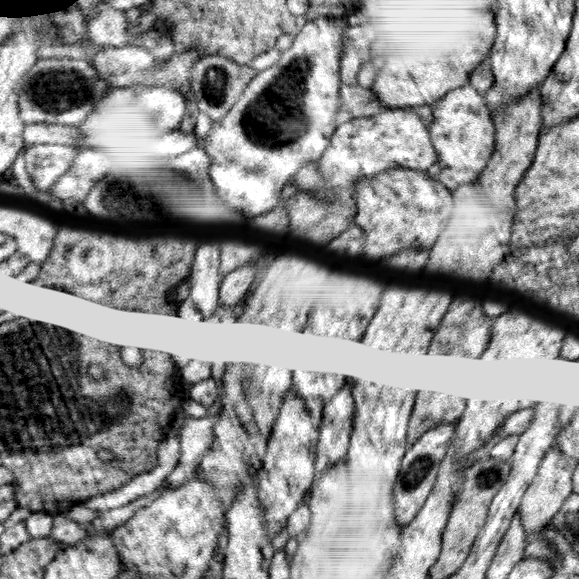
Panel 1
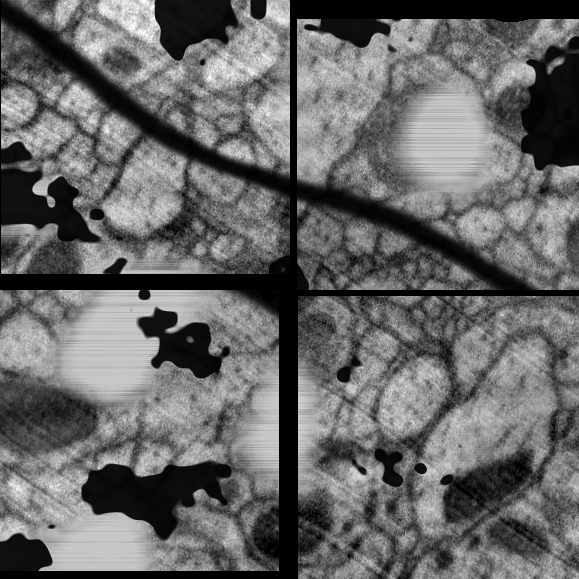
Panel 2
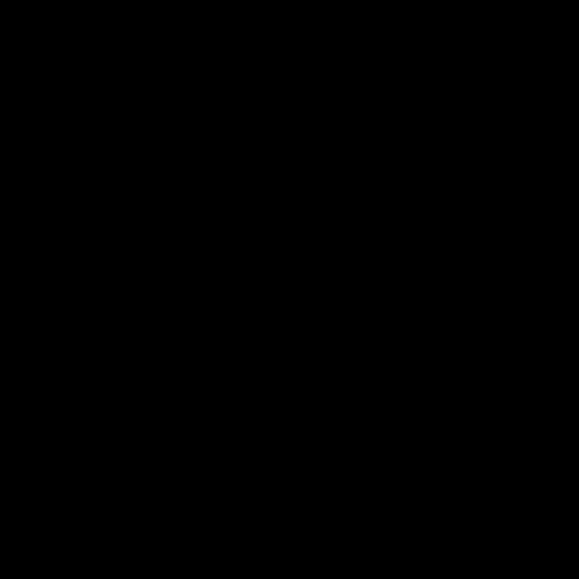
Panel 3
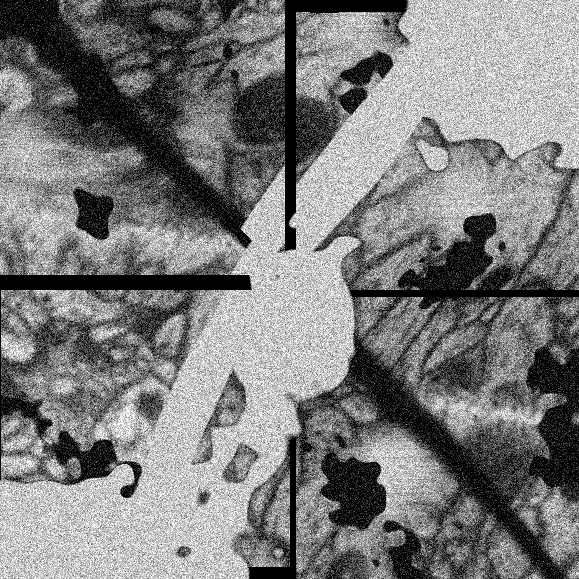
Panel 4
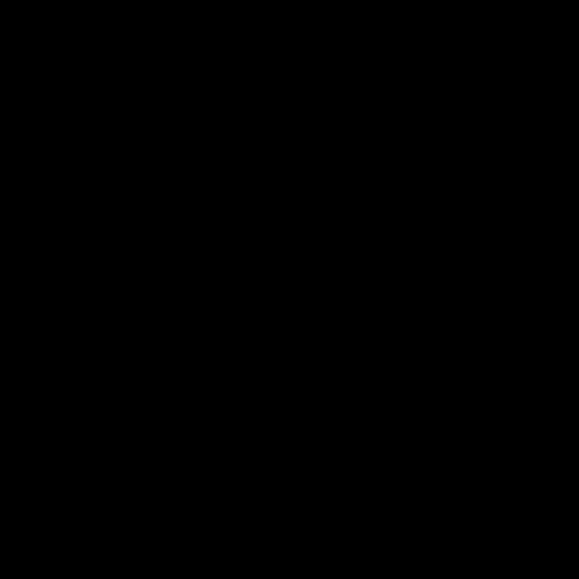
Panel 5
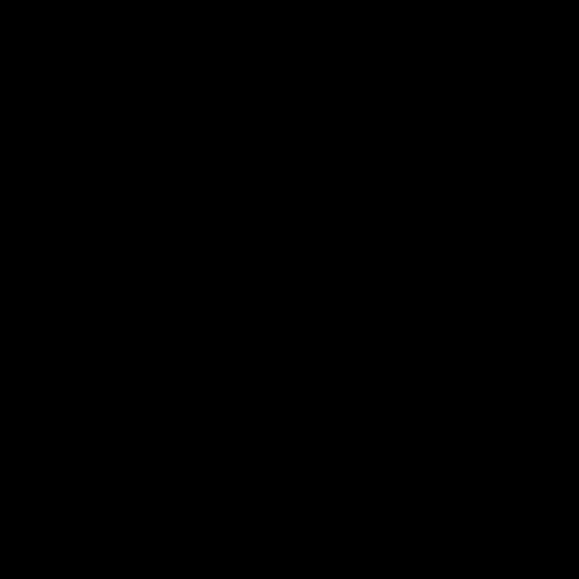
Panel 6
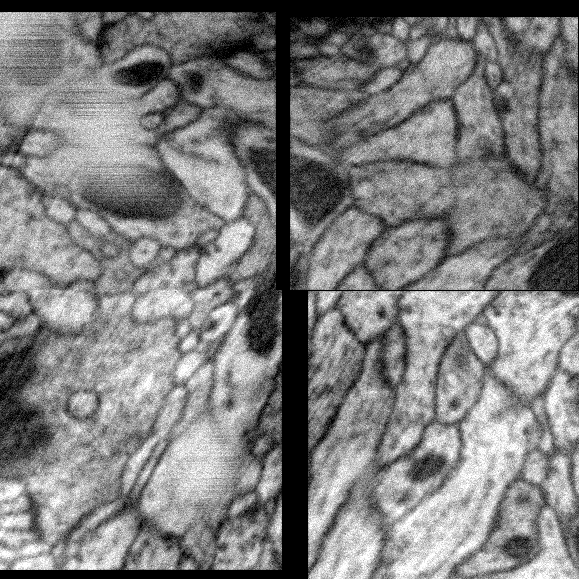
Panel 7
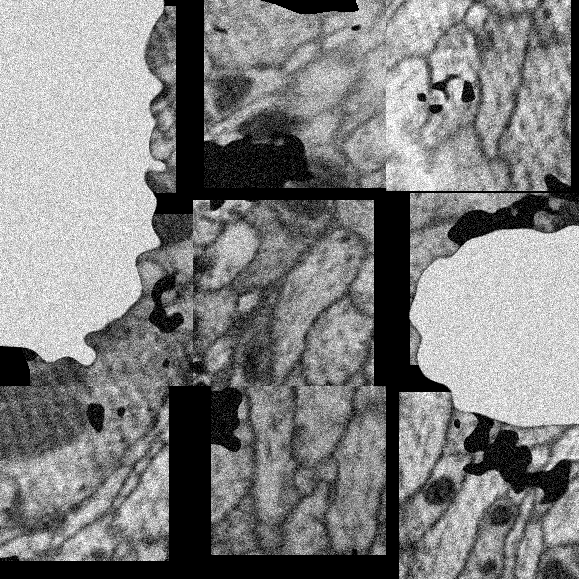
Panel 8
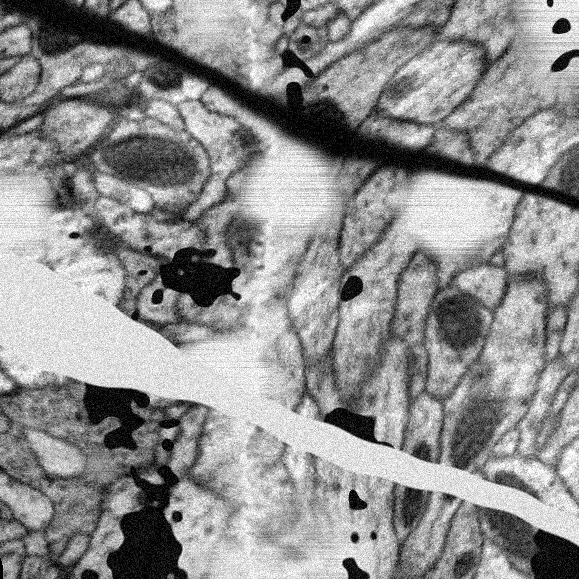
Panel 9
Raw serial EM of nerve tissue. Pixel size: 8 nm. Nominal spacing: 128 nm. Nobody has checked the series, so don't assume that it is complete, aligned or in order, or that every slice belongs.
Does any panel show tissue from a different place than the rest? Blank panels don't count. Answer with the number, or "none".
2

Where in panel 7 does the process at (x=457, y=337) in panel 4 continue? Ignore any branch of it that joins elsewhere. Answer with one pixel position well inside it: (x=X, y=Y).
(x=484, y=341)

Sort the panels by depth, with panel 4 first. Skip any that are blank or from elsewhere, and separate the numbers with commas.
4, 9, 7, 8, 1

